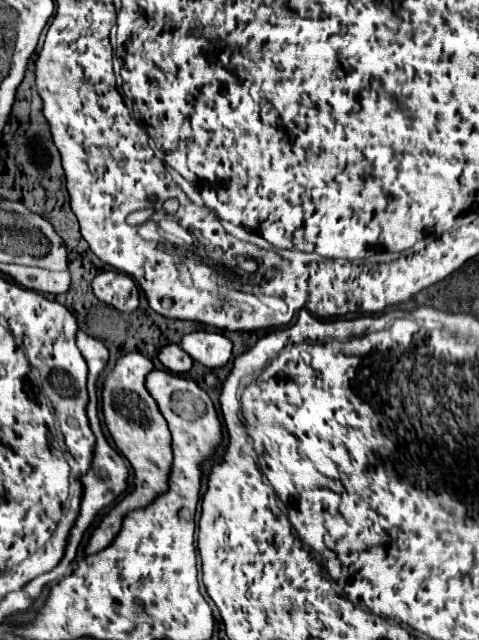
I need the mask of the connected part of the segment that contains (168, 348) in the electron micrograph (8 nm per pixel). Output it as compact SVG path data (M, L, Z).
M165 345L159 351L159 361L163 363L163 367L175 373L187 373L193 365L193 359L185 355L185 351L179 345Z

